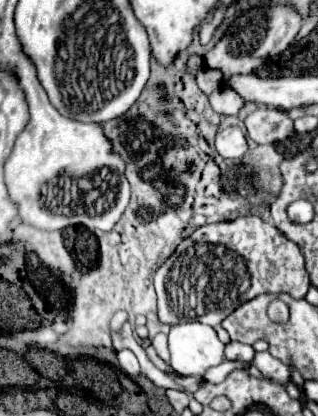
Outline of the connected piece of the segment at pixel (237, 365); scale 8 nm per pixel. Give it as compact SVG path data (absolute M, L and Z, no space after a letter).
M222 361L220 365L216 365L216 367L212 367L212 369L208 369L206 371L206 375L204 375L204 381L210 381L210 383L220 383L220 381L224 381L226 379L226 375L230 373L230 371L234 371L234 369L248 369L250 363L245 363L241 361Z

